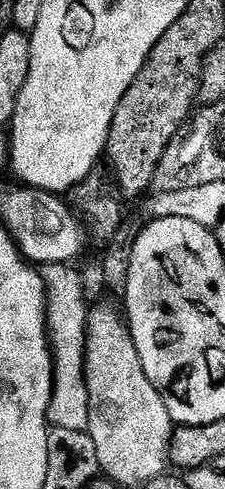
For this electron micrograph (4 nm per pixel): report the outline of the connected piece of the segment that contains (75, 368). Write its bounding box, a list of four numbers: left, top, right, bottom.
[40,263,88,432]

